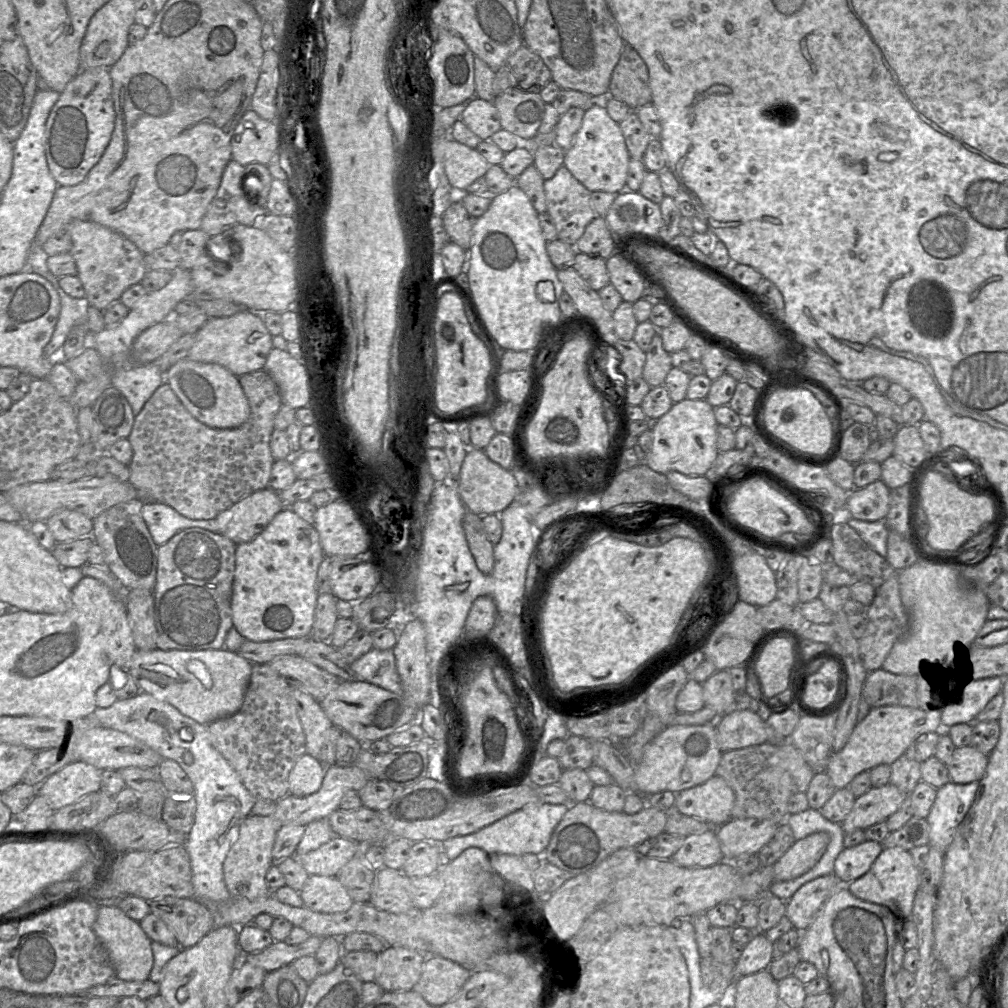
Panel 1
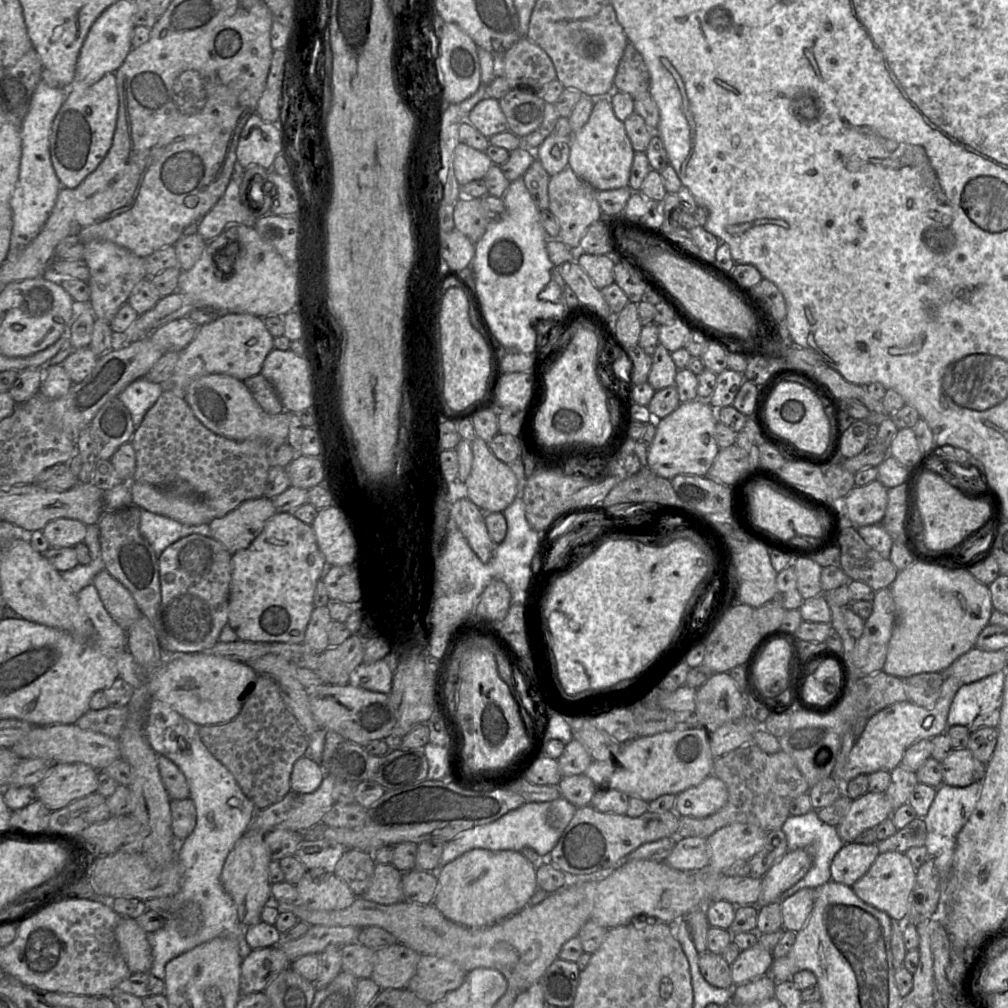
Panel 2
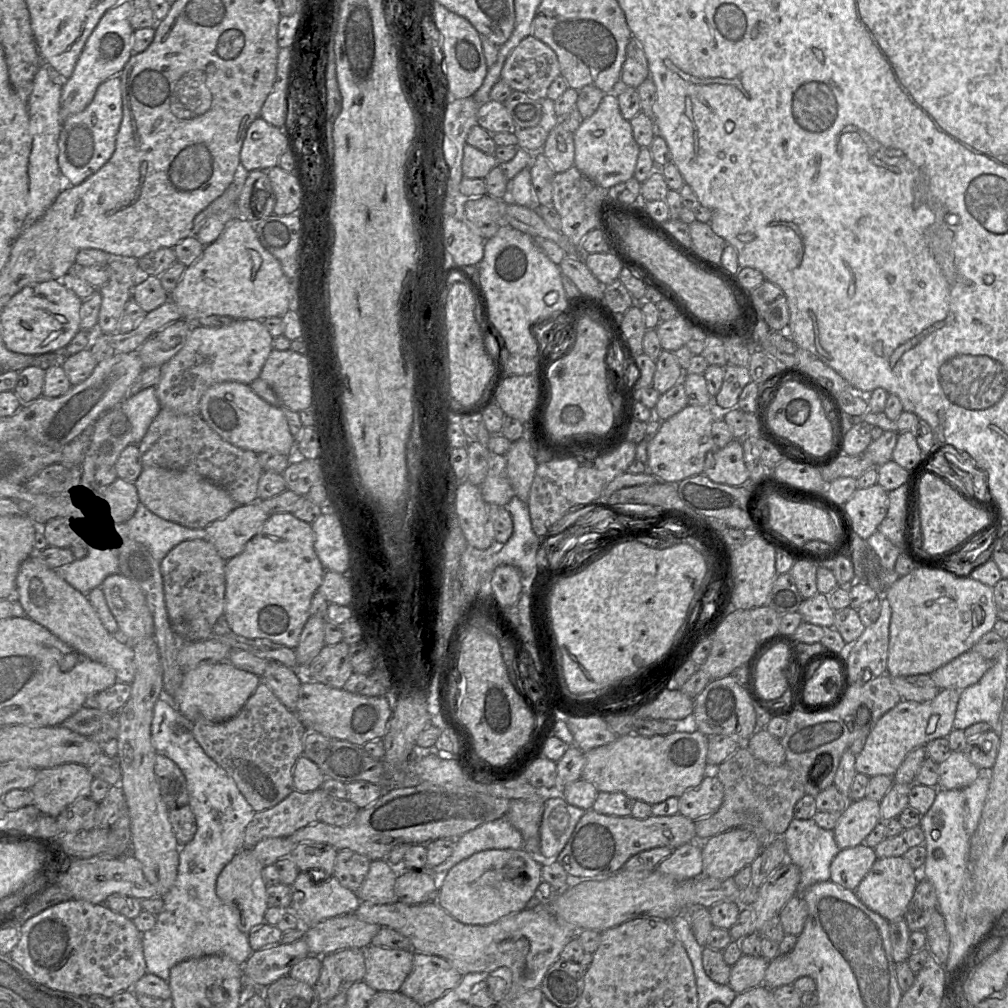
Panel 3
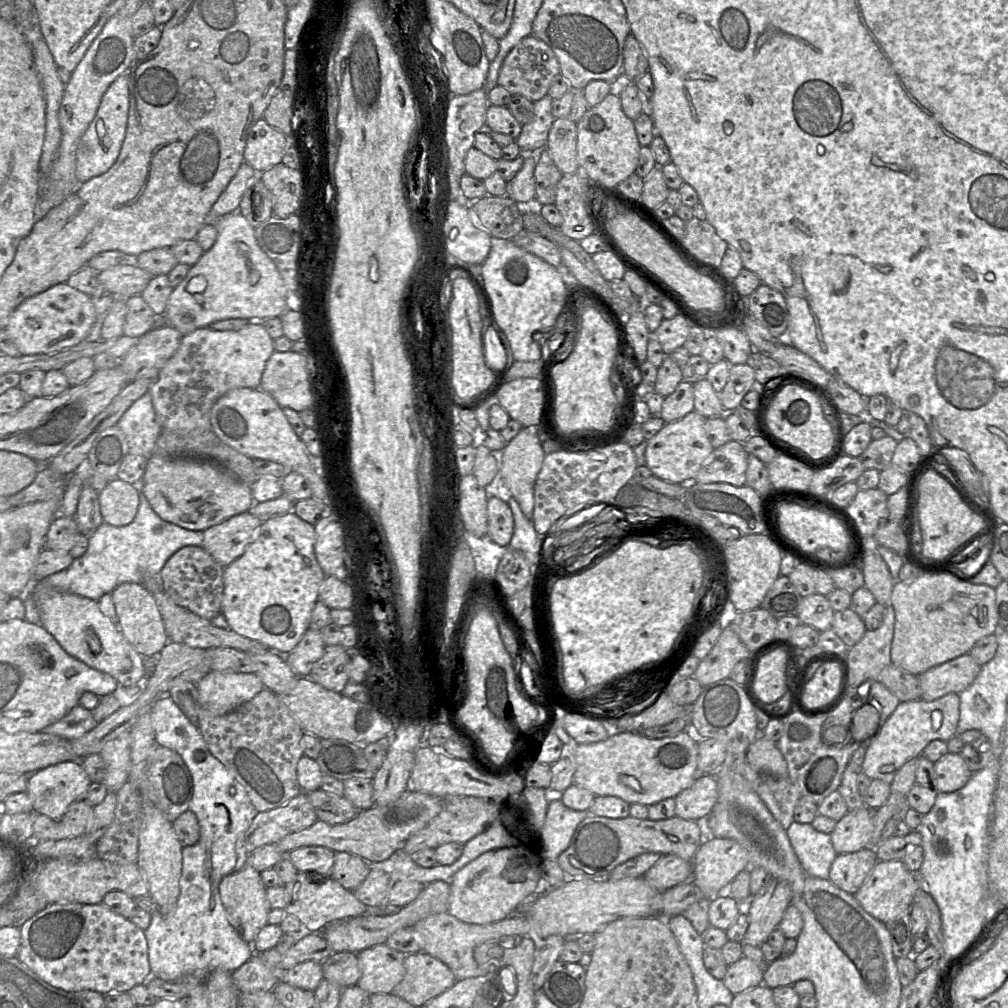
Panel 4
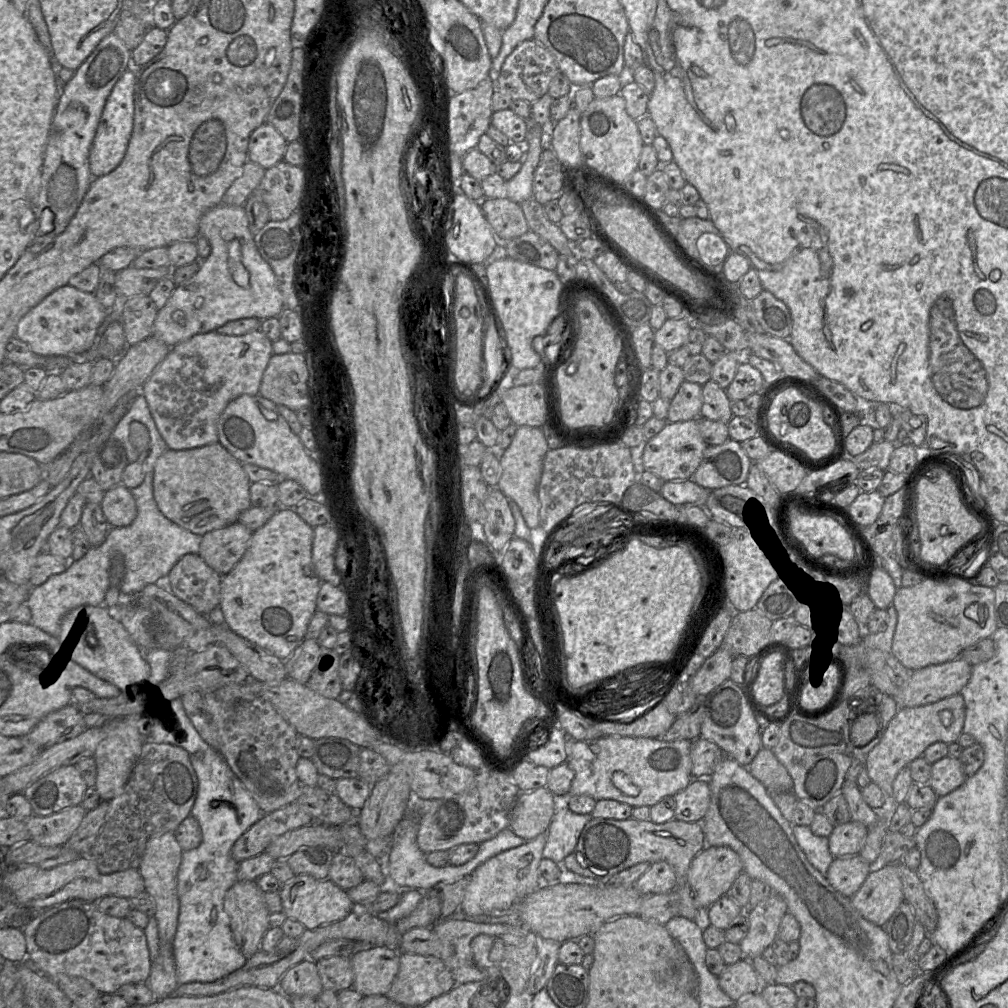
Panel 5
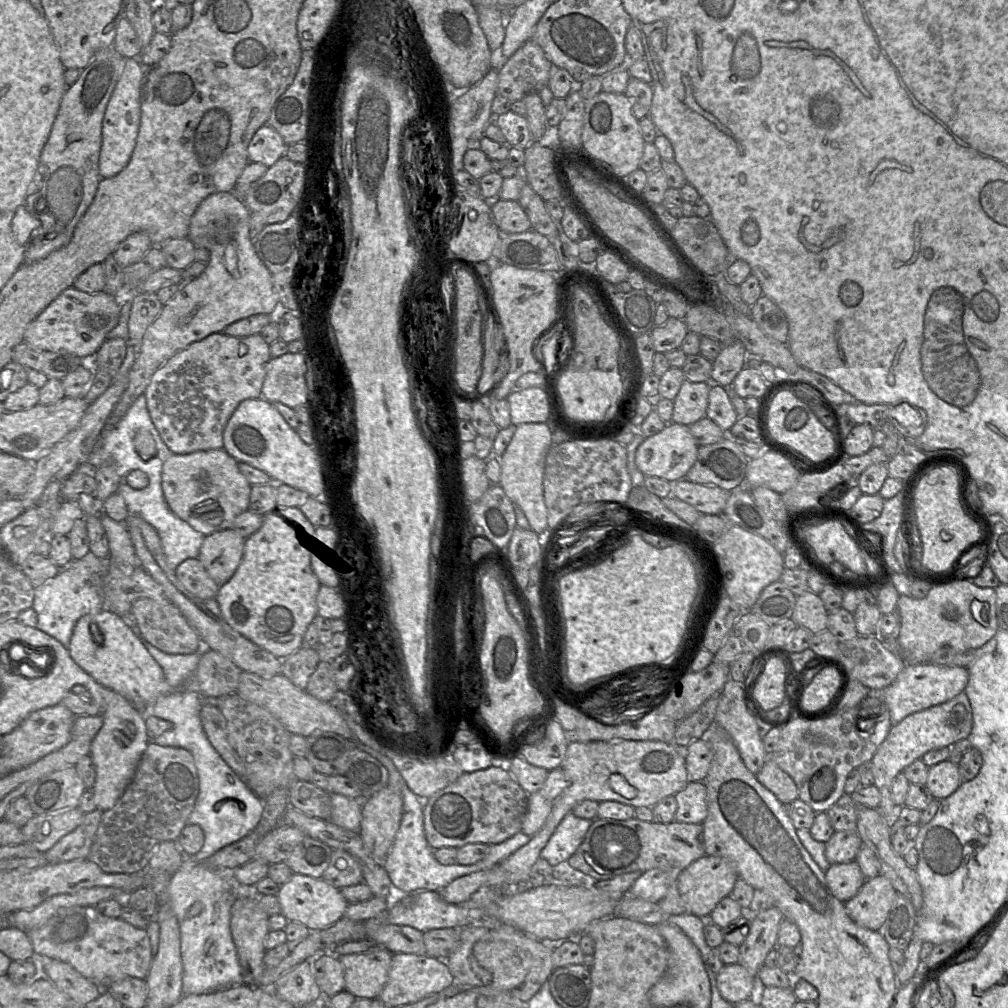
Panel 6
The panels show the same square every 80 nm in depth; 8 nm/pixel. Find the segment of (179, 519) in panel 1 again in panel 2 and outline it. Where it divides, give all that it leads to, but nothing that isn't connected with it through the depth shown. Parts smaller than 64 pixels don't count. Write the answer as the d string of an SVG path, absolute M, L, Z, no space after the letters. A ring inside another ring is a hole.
M141 509L139 530L157 556L166 547L190 534L211 537L209 524L187 525L145 509Z

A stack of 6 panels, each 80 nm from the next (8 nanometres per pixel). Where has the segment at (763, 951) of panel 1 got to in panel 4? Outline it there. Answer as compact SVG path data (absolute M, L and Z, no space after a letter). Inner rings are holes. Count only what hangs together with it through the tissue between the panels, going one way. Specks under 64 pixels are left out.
M743 956L728 966L723 984L734 994L739 994L763 984L764 970Z

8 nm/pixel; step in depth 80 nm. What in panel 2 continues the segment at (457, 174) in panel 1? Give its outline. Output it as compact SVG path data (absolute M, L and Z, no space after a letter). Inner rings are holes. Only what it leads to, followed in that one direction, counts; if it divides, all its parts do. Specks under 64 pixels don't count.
M459 143L454 151L454 173L458 183L484 179L493 162L484 151Z

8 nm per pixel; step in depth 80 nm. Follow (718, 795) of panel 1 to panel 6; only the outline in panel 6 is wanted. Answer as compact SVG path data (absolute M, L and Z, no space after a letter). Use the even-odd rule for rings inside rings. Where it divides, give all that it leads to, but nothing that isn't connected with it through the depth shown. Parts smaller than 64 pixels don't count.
M689 781L685 788L675 794L677 809L675 821L702 824L707 816L707 793L704 781Z

